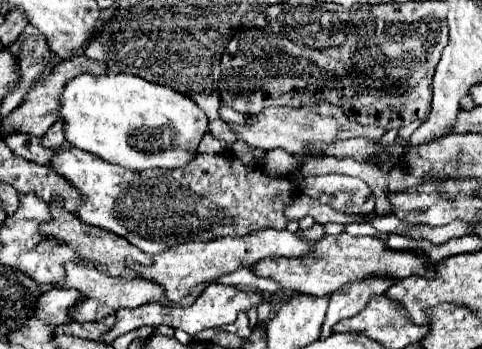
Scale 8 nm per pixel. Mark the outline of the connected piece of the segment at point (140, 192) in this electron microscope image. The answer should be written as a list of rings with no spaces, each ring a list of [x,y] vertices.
[[[66,146],[54,150],[50,166],[56,174],[66,178],[78,190],[82,204],[76,210],[76,216],[84,224],[114,232],[146,254],[160,254],[162,250],[184,244],[188,240],[208,242],[212,238],[222,238],[222,236],[240,238],[244,234],[250,234],[252,230],[262,230],[262,228],[286,230],[288,220],[284,218],[284,208],[288,206],[288,202],[294,198],[296,192],[292,180],[272,178],[266,172],[262,172],[258,166],[242,164],[232,154],[200,154],[182,168],[172,168],[172,170],[152,168],[152,170],[136,172],[104,162],[100,156],[90,154],[86,150]]]

